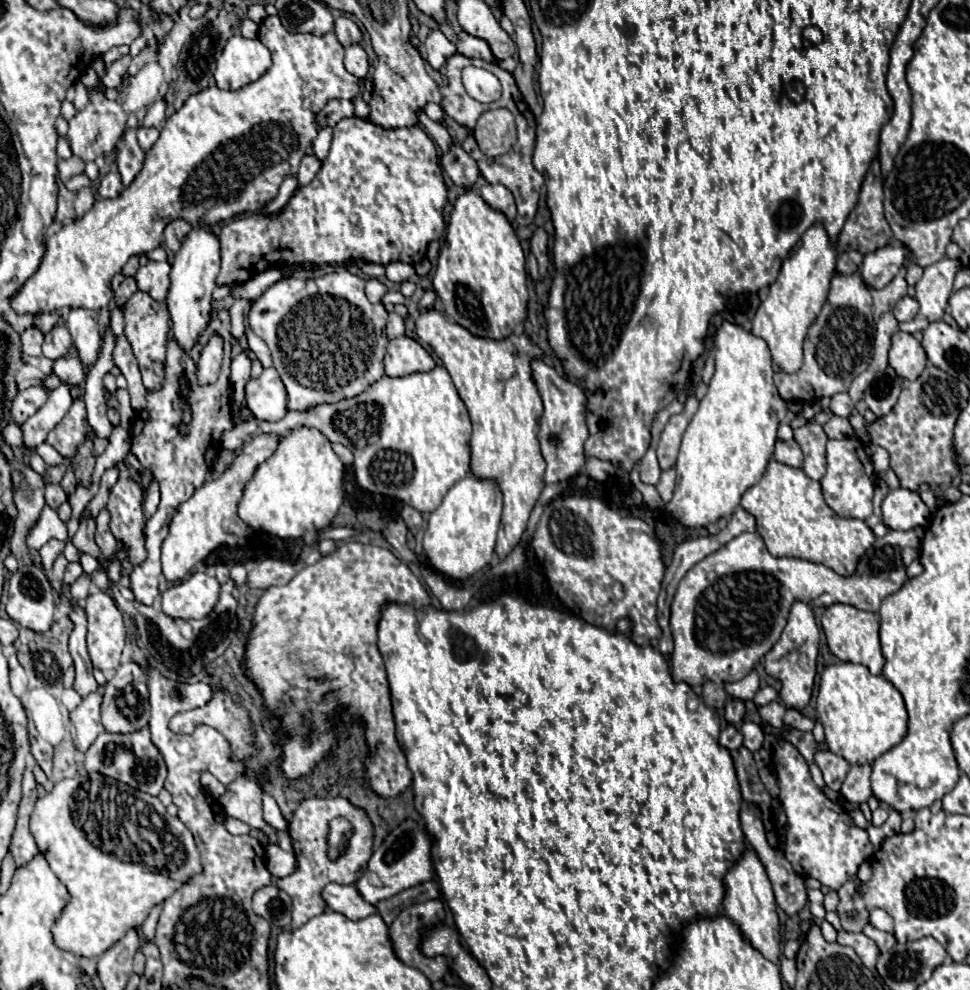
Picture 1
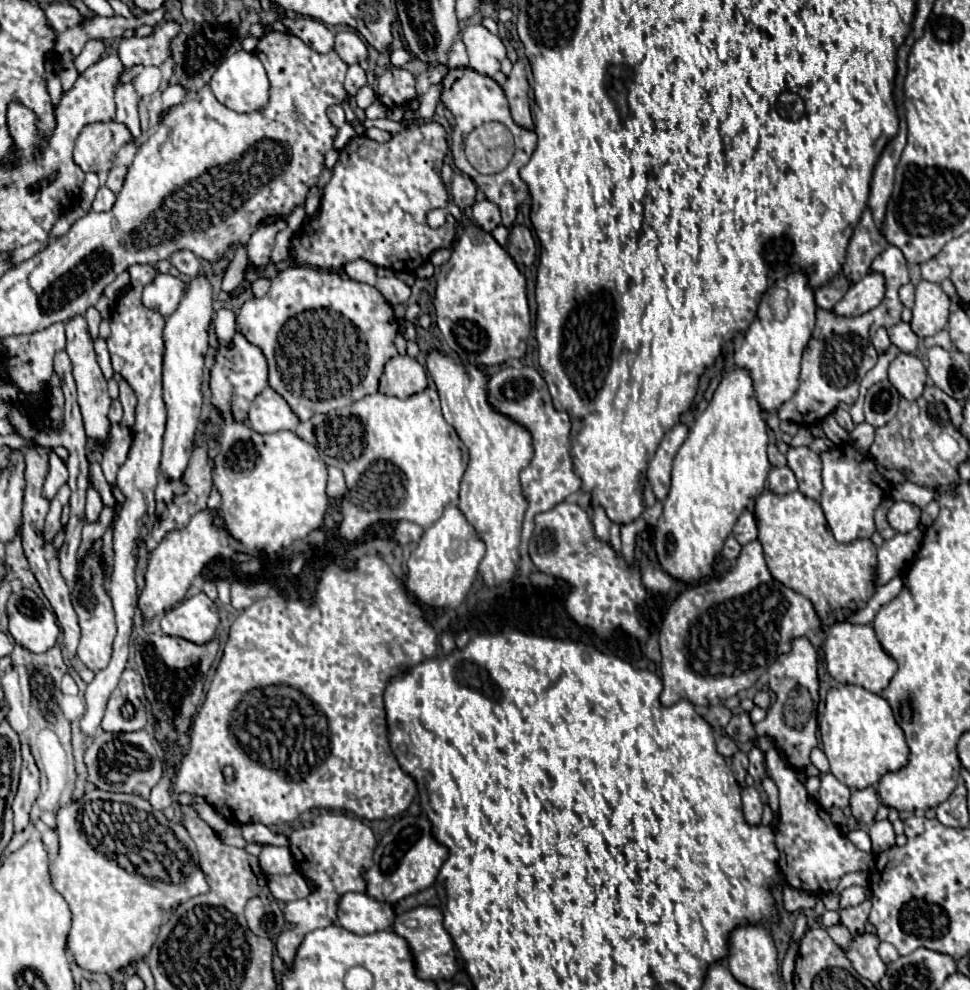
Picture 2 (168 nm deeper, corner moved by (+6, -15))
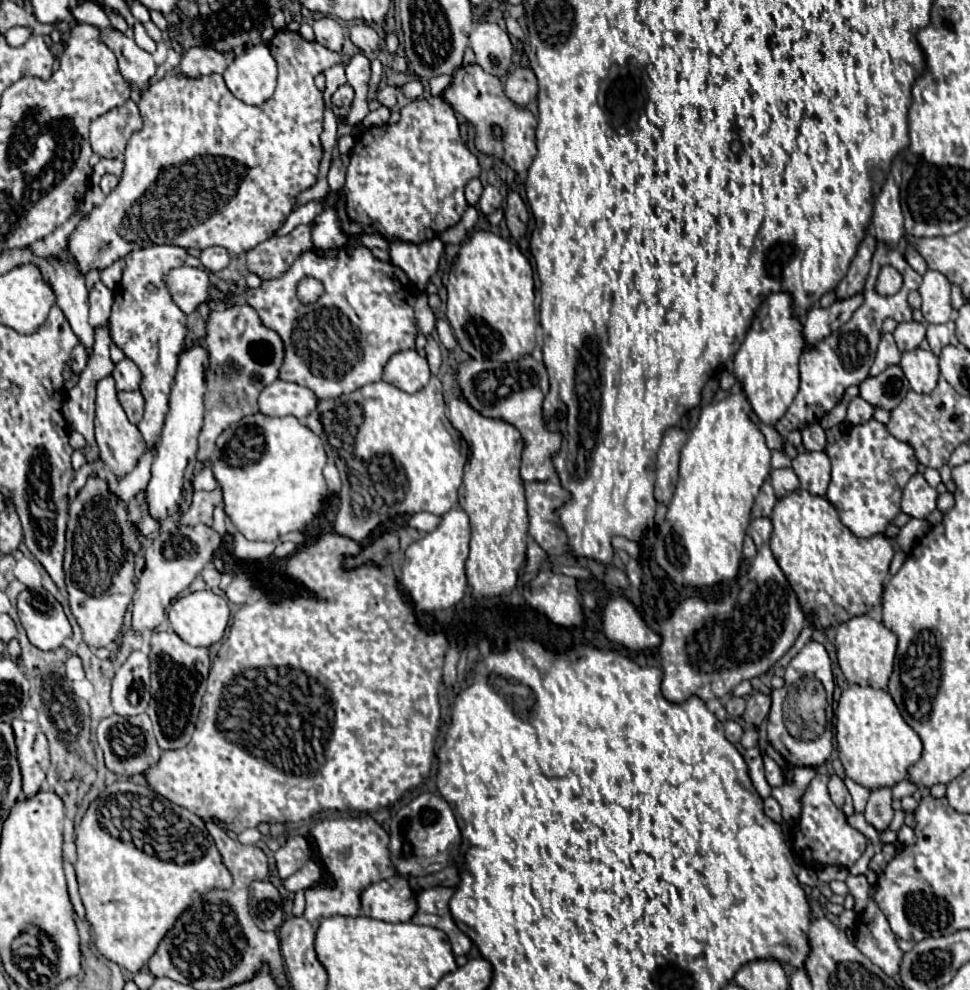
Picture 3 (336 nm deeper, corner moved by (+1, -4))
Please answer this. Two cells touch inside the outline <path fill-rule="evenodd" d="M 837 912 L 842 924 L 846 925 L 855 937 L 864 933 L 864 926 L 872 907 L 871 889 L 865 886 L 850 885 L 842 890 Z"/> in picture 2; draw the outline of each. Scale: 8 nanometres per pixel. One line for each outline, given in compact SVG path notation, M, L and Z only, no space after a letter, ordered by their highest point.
M850 885L849 888L842 890L841 899L839 901L840 907L853 907L858 906L866 899L866 891L868 887Z
M871 889L866 891L866 899L853 907L840 907L837 912L842 924L846 925L851 934L855 937L864 933L864 926L872 907Z

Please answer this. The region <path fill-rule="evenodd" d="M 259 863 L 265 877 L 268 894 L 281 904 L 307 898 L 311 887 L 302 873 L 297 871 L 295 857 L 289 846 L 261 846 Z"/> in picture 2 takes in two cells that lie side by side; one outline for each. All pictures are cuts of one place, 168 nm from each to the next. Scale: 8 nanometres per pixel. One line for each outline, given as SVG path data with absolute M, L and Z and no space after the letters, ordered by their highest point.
M264 845L261 848L259 863L265 877L290 875L297 871L295 857L289 846Z
M299 871L267 877L266 890L269 888L268 894L281 904L307 898L311 892L309 882Z

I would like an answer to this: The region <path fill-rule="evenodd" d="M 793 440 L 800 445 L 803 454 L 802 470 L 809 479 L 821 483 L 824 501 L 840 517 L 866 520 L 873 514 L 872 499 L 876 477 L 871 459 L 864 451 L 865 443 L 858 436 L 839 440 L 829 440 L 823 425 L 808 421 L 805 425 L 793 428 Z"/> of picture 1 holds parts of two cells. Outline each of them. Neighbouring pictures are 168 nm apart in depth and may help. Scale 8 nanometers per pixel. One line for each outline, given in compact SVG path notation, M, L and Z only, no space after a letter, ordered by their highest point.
M808 421L805 425L793 428L793 440L800 445L803 454L802 470L809 479L822 480L826 473L828 437L823 425Z
M858 436L827 442L826 473L819 483L821 483L824 501L840 517L866 520L873 514L872 499L877 480L874 477L871 459L867 451L864 451L864 447L865 443L862 443Z

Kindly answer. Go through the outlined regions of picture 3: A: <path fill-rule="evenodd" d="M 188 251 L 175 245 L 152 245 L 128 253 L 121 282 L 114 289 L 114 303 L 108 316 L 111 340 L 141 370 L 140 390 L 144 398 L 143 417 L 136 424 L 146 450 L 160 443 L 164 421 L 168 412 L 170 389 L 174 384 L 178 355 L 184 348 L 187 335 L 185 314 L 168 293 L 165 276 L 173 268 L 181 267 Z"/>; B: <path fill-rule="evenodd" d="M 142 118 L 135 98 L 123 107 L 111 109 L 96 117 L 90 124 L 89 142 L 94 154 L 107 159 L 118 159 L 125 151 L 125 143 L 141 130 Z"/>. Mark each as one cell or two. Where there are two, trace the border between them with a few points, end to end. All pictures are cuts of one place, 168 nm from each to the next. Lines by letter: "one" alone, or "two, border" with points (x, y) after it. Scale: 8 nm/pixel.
A: one
B: one

